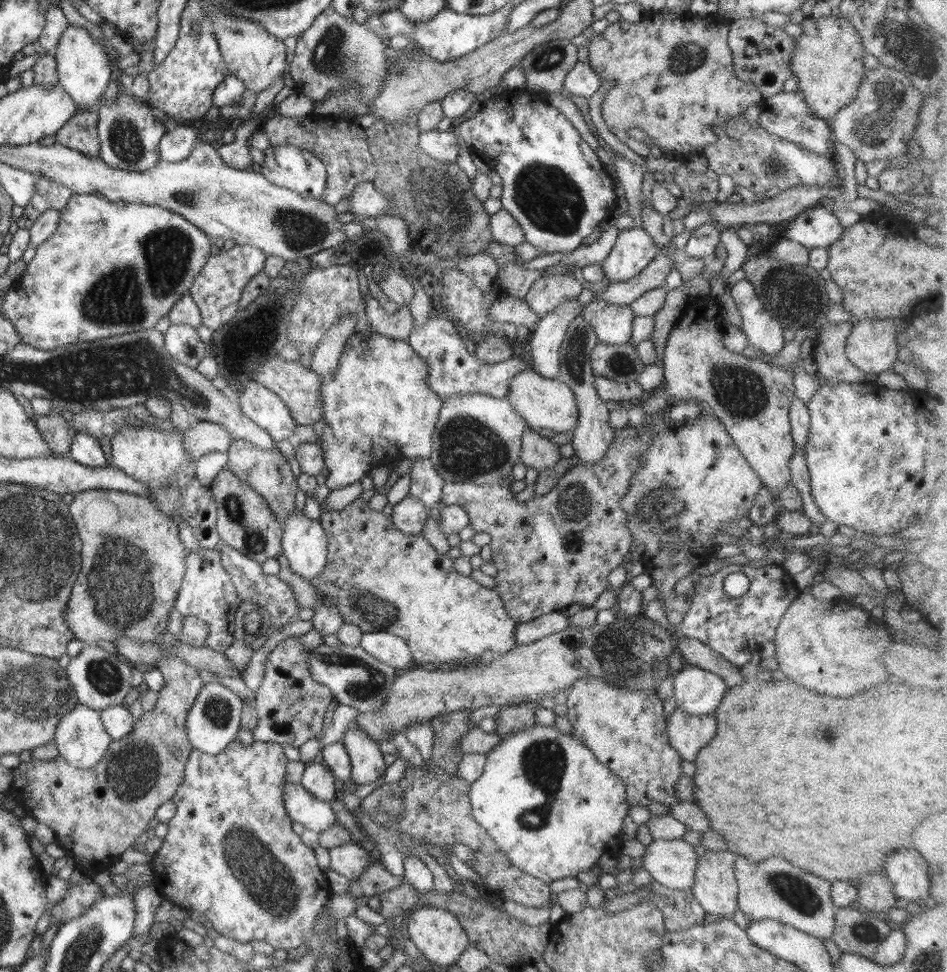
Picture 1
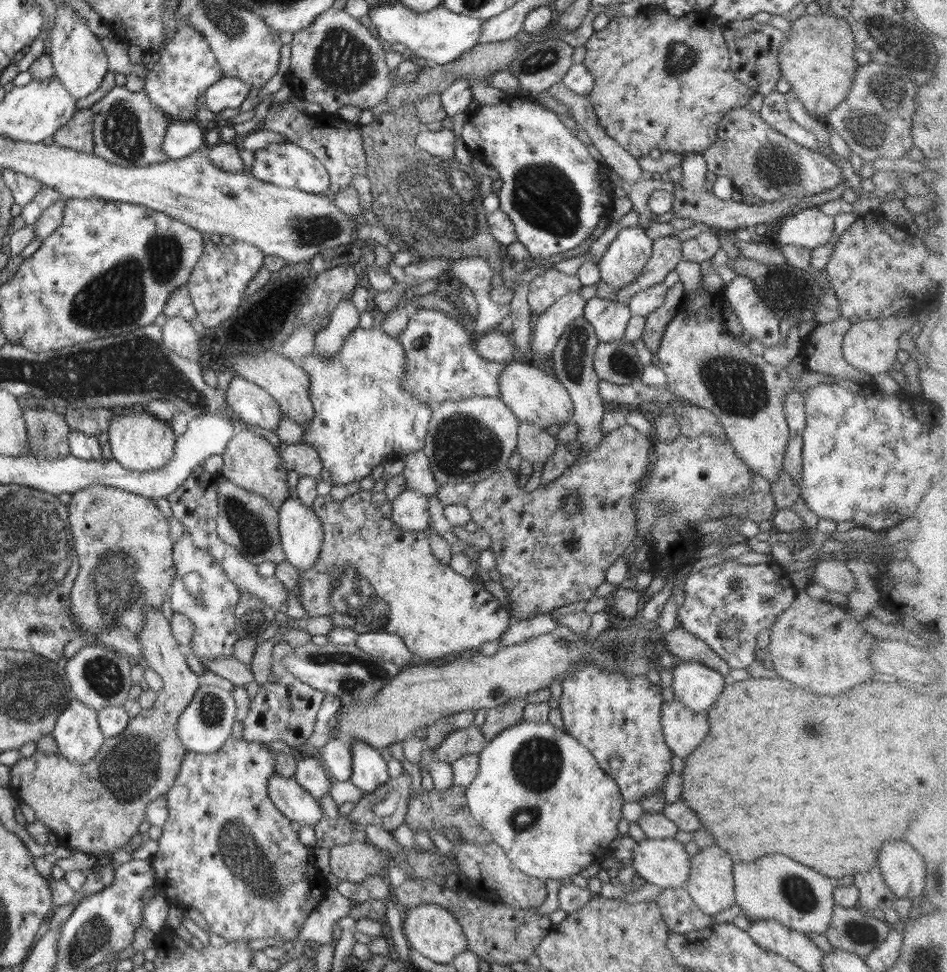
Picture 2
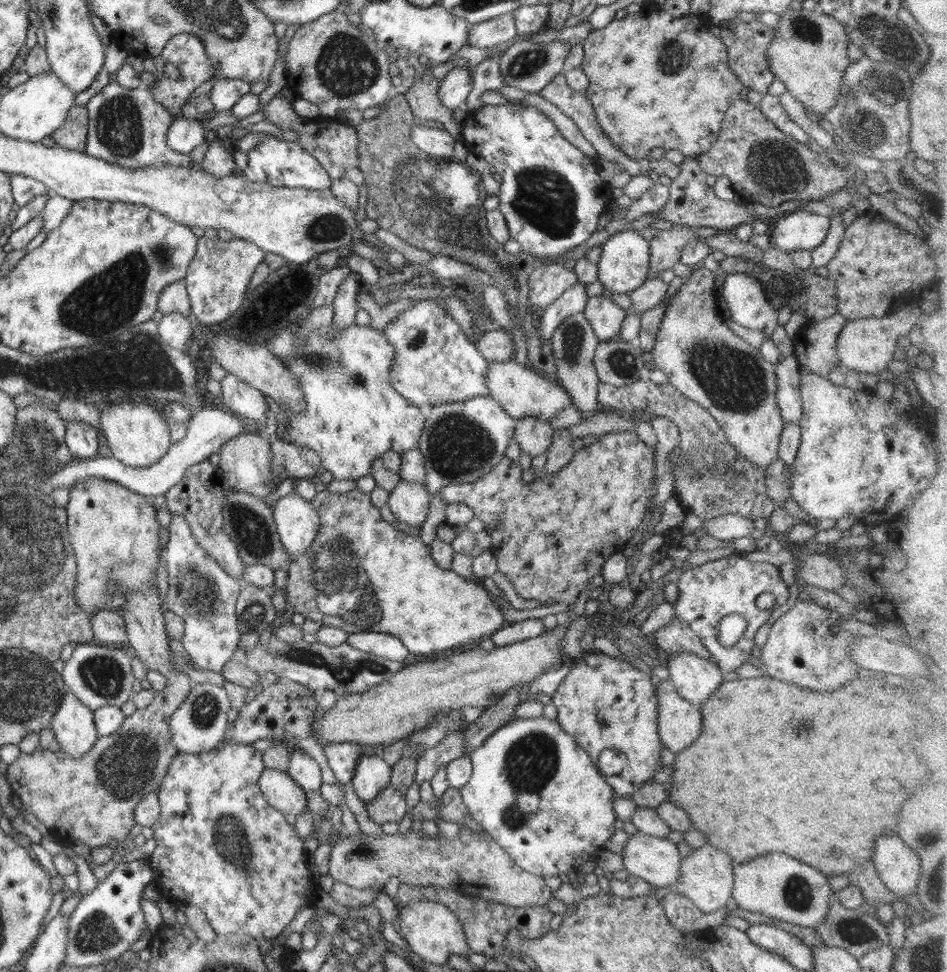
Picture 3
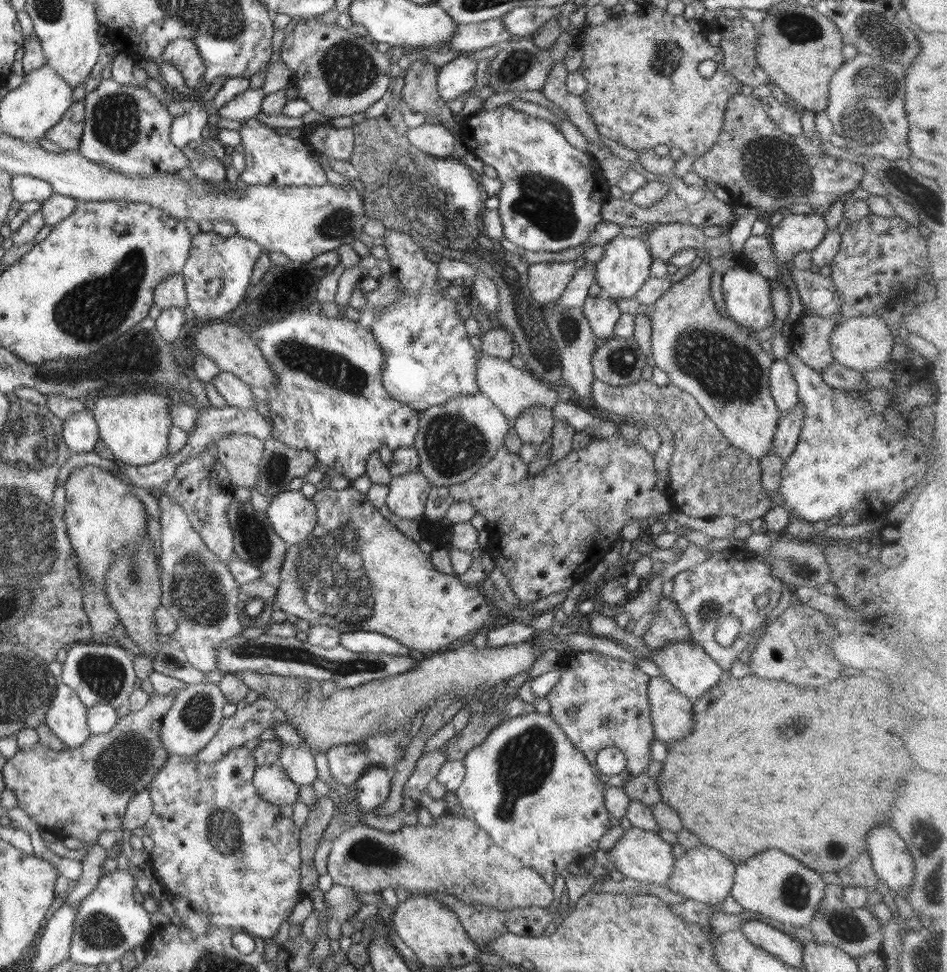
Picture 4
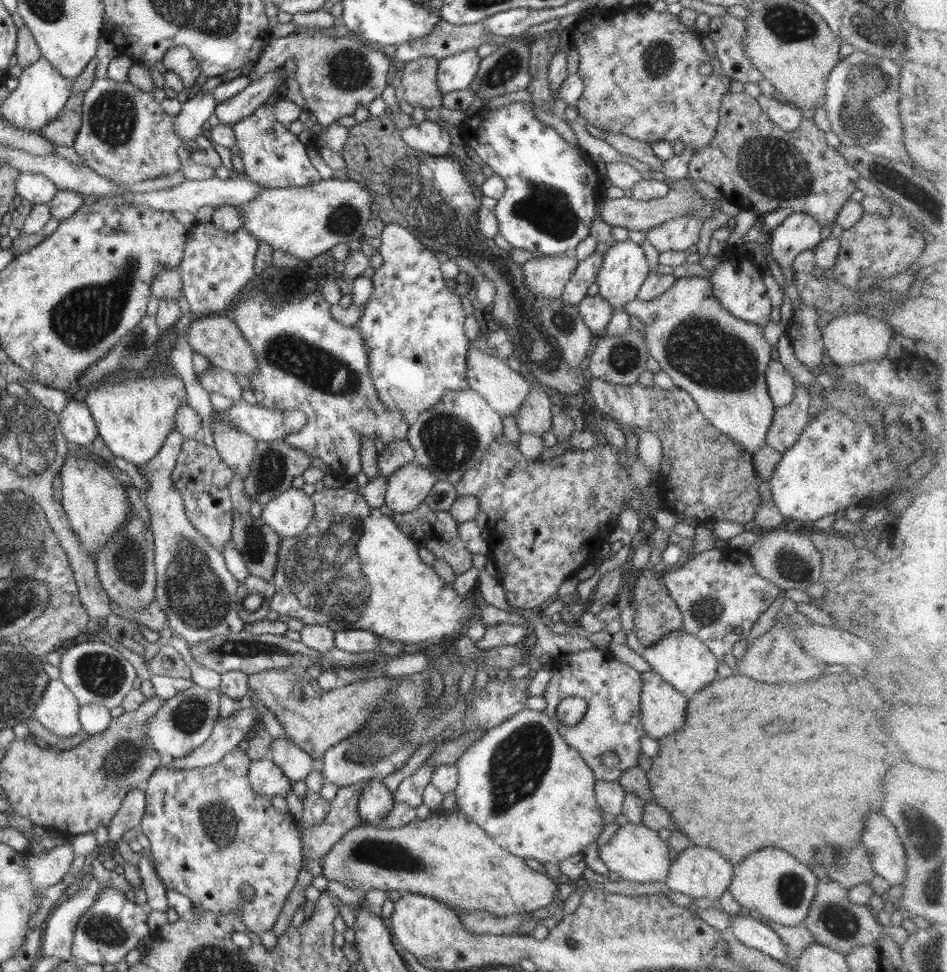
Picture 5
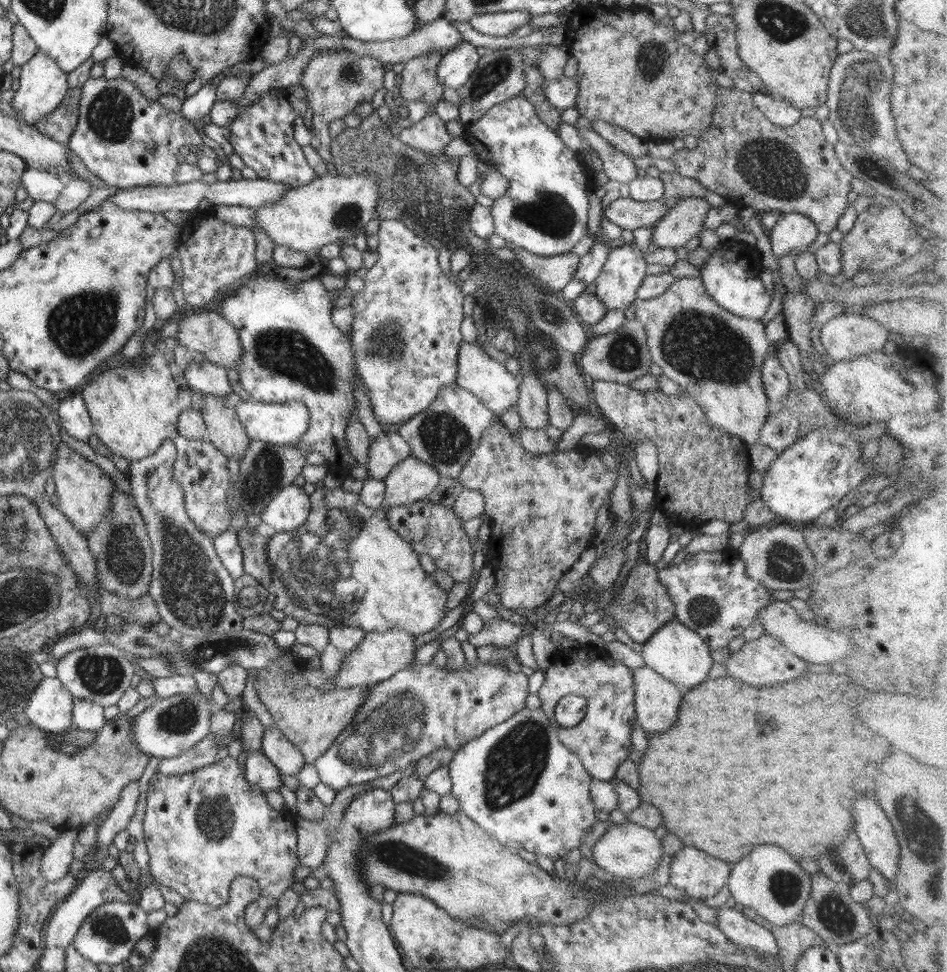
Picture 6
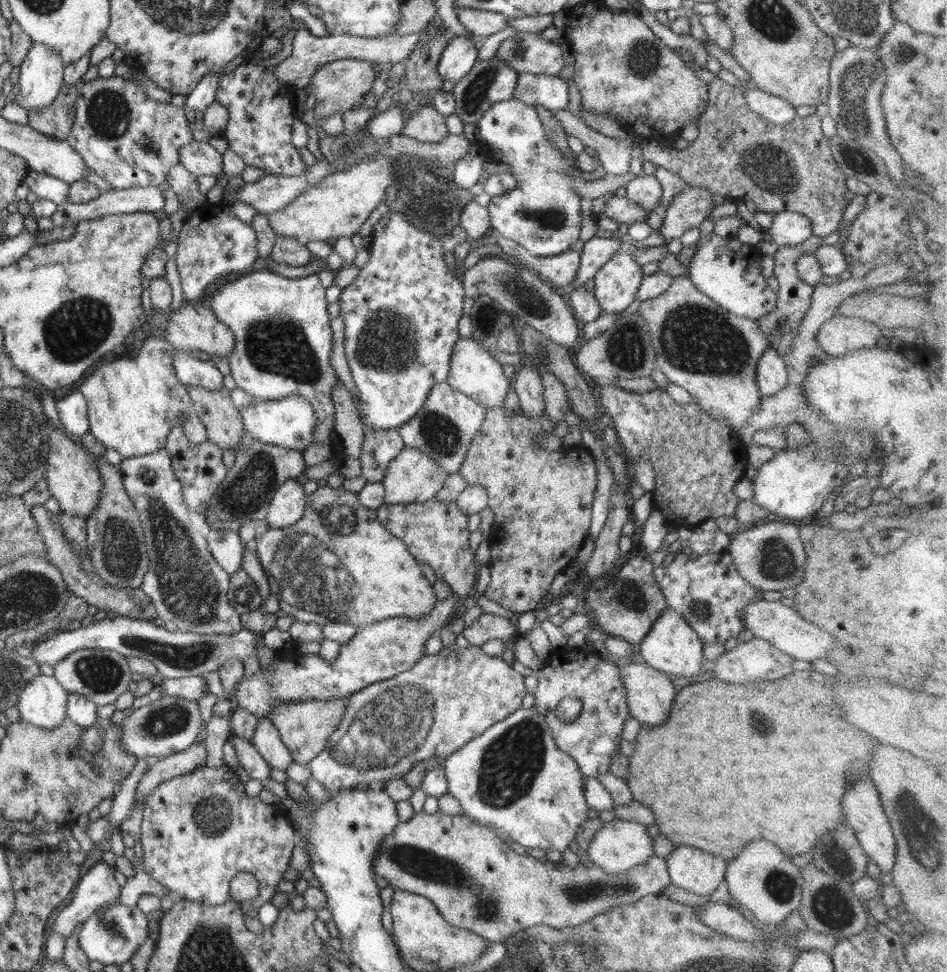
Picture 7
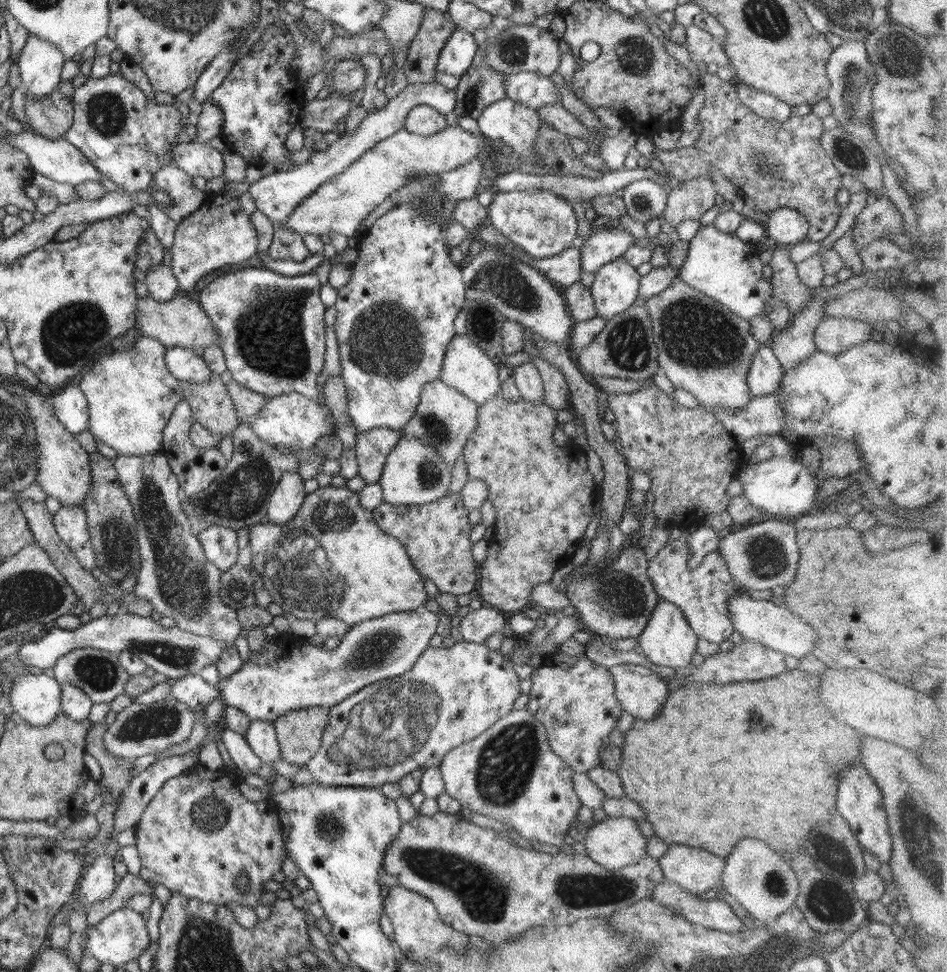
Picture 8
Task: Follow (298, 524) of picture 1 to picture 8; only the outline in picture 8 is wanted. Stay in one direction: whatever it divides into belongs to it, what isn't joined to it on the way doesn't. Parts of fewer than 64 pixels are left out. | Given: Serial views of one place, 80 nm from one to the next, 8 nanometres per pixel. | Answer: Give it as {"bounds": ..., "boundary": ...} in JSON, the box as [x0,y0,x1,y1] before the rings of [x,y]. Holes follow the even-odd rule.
{"bounds":[264,472,307,524],"boundary":[[[284,472],[264,505],[266,520],[284,524],[300,512],[304,498],[307,496],[304,483],[300,473]]]}

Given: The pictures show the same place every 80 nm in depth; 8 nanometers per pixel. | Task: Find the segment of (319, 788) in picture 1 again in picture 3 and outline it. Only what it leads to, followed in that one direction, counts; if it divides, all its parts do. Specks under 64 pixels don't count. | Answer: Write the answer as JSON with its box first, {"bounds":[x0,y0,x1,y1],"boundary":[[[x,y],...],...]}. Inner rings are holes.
{"bounds":[287,746,322,790],"boundary":[[[292,746],[288,759],[287,773],[292,780],[304,790],[319,790],[322,782],[322,773],[318,763],[308,753]]]}

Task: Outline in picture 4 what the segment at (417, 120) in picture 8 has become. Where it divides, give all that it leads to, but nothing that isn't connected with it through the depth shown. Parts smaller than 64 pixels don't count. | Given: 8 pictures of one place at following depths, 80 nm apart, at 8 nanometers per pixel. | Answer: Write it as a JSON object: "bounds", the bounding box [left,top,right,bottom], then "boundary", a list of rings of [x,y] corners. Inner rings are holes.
{"bounds":[406,122,454,159],"boundary":[[[423,122],[420,126],[409,127],[406,136],[410,144],[432,157],[448,159],[454,156],[454,135],[442,124]]]}

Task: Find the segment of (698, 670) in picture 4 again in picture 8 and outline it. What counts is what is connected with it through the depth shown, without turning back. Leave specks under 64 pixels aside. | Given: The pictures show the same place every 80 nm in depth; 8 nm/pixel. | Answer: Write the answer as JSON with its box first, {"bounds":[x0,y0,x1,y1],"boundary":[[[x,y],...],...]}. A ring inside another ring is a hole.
{"bounds":[637,598,699,673],"boundary":[[[660,598],[649,618],[644,630],[641,632],[642,634],[637,638],[643,655],[653,664],[669,666],[680,673],[693,669],[694,667],[690,660],[692,660],[692,656],[696,652],[699,638],[688,624],[680,608]]]}

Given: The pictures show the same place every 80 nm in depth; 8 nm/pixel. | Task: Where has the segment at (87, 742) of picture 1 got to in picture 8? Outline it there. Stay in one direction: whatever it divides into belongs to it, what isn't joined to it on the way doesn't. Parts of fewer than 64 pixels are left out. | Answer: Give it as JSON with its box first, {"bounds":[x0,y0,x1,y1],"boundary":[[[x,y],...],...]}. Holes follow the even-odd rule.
{"bounds":[9,673,61,724],"boundary":[[[42,673],[16,676],[9,701],[13,712],[28,724],[50,724],[61,710],[61,686],[54,677]]]}

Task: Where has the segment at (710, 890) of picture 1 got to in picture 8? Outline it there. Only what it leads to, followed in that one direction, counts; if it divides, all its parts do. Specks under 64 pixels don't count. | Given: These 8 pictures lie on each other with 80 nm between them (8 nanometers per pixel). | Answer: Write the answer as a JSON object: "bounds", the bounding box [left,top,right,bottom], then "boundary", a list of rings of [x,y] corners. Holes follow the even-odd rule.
{"bounds":[658,844,725,896],"boundary":[[[674,844],[658,859],[658,865],[667,880],[699,896],[722,883],[725,860],[700,848]]]}

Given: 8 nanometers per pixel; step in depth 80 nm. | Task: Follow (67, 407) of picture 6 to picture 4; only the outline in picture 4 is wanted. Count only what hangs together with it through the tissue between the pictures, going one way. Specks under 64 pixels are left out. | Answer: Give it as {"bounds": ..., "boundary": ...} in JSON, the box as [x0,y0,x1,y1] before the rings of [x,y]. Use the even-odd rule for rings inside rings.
{"bounds":[63,411,100,453],"boundary":[[[88,411],[77,413],[68,420],[63,420],[64,443],[72,453],[92,452],[100,438],[97,423]]]}

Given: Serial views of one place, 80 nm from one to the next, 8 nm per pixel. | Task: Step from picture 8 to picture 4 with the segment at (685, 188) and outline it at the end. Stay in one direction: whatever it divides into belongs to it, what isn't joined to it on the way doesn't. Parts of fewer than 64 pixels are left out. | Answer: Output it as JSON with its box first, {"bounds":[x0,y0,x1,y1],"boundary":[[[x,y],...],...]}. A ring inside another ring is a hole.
{"bounds":[646,222,732,264],"boundary":[[[689,222],[657,225],[649,232],[646,243],[652,256],[666,264],[670,263],[669,260],[674,253],[686,248],[702,247],[714,253],[718,249],[722,249],[723,253],[732,250],[725,238],[710,239],[703,233],[701,227]]]}

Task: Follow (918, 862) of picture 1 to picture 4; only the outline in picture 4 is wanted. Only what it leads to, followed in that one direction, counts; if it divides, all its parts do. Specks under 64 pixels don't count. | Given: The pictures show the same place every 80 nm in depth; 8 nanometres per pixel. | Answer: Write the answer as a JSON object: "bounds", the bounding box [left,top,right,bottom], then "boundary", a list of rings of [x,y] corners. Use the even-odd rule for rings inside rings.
{"bounds":[866,826,914,892],"boundary":[[[876,826],[870,830],[870,836],[866,837],[866,845],[877,878],[882,880],[891,891],[903,889],[907,892],[914,878],[914,859],[907,850],[906,844],[900,840],[900,836],[890,826],[884,828]]]}

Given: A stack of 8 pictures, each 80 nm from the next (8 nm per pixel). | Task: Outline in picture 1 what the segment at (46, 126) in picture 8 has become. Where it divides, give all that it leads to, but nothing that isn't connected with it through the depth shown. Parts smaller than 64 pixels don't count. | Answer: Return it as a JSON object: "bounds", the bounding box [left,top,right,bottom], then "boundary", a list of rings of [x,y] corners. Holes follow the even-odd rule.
{"bounds":[55,108,99,157],"boundary":[[[79,108],[75,115],[55,134],[55,142],[81,152],[84,156],[99,157],[98,121],[95,109]]]}

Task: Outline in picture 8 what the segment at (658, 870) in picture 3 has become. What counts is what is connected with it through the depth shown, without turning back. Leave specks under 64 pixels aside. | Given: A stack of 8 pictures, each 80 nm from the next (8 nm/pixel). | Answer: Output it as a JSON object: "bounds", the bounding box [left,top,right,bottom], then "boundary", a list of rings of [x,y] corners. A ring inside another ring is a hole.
{"bounds":[585,816,648,870],"boundary":[[[607,816],[597,823],[591,822],[585,842],[589,858],[607,870],[618,870],[636,864],[646,856],[646,846],[648,846],[648,840],[641,834],[636,821],[621,816]]]}

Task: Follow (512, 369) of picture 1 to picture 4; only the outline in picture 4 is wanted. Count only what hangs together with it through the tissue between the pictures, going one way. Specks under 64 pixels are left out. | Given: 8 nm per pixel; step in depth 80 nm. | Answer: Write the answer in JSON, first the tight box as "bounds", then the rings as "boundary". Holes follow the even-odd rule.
{"bounds":[369,230,480,412],"boundary":[[[387,230],[384,237],[384,248],[389,254],[389,263],[391,264],[391,270],[395,282],[399,284],[399,288],[405,290],[405,293],[398,298],[397,302],[390,303],[389,305],[377,308],[379,309],[378,314],[373,318],[374,322],[370,324],[369,330],[372,331],[372,334],[376,337],[376,342],[379,344],[380,351],[382,351],[382,357],[384,357],[384,362],[382,362],[382,372],[380,372],[380,381],[386,389],[386,393],[392,397],[392,399],[408,405],[408,407],[414,409],[416,412],[425,411],[427,408],[434,407],[440,404],[446,404],[448,400],[452,399],[452,396],[468,396],[476,393],[480,393],[478,389],[478,383],[476,383],[476,364],[480,360],[480,350],[474,349],[470,345],[470,340],[468,339],[468,333],[464,328],[464,320],[461,317],[460,313],[456,310],[456,300],[445,298],[441,293],[440,282],[437,282],[439,278],[439,272],[437,269],[437,263],[433,263],[426,255],[423,248],[417,243],[414,242],[409,236],[408,233],[405,233],[403,230]]]}

